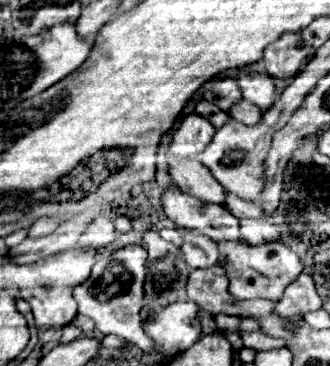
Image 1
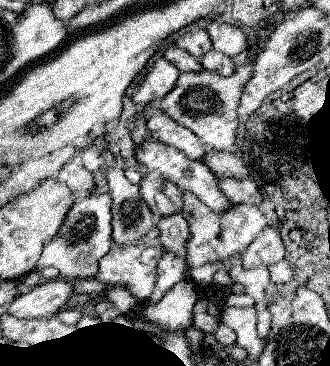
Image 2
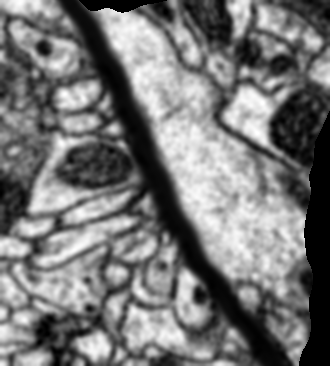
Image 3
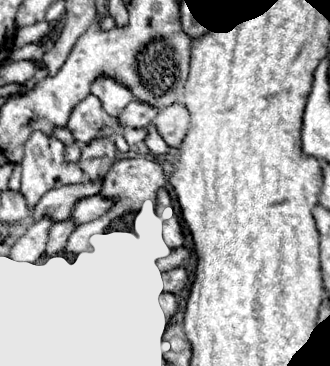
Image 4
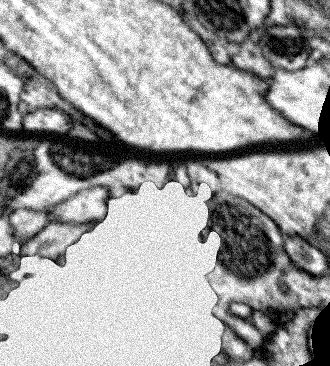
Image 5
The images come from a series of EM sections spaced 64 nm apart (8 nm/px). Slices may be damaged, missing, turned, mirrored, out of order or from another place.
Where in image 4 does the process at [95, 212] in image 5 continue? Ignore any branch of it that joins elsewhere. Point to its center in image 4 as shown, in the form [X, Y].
[93, 207]

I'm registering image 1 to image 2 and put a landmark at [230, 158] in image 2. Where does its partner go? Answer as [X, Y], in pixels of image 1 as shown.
[265, 210]

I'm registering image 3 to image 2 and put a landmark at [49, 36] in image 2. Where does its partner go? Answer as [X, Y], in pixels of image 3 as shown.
[227, 104]

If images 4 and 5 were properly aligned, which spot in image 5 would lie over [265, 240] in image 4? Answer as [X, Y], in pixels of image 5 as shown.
[164, 81]

